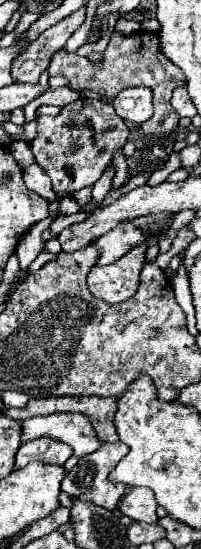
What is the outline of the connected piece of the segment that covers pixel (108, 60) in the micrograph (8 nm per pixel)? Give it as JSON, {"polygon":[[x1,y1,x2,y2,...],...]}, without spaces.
{"polygon":[[113,32,111,42,105,50,105,58,99,64,93,64,89,58,77,56,77,54,69,54,69,52,55,52,55,56,51,58,49,64,49,74,63,74,71,88,75,90,95,90,103,96,115,96,117,92,131,88,131,86,149,86,153,90,153,106,155,112,153,116,141,126,143,134,147,140,155,140,155,138,163,138,169,136,171,132,177,130,179,124,179,114,171,108,171,92,175,86,183,86,185,84,185,76,183,72,169,60,163,56,163,52,159,50,159,40,157,34,153,32,137,32,131,36,123,36]]}

